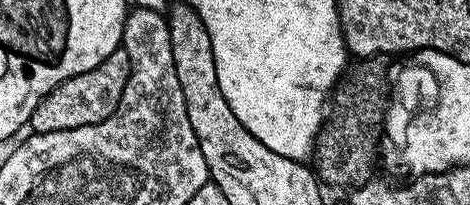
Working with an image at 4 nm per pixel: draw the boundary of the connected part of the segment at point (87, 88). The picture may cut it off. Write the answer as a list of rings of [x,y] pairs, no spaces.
[[[122,48],[113,51],[105,56],[105,60],[101,60],[101,64],[97,64],[97,68],[89,68],[89,72],[81,72],[48,92],[33,112],[30,129],[36,134],[65,132],[69,128],[85,128],[113,116],[117,104],[121,104],[121,96],[125,92],[125,84],[129,84],[130,75],[129,52]]]

